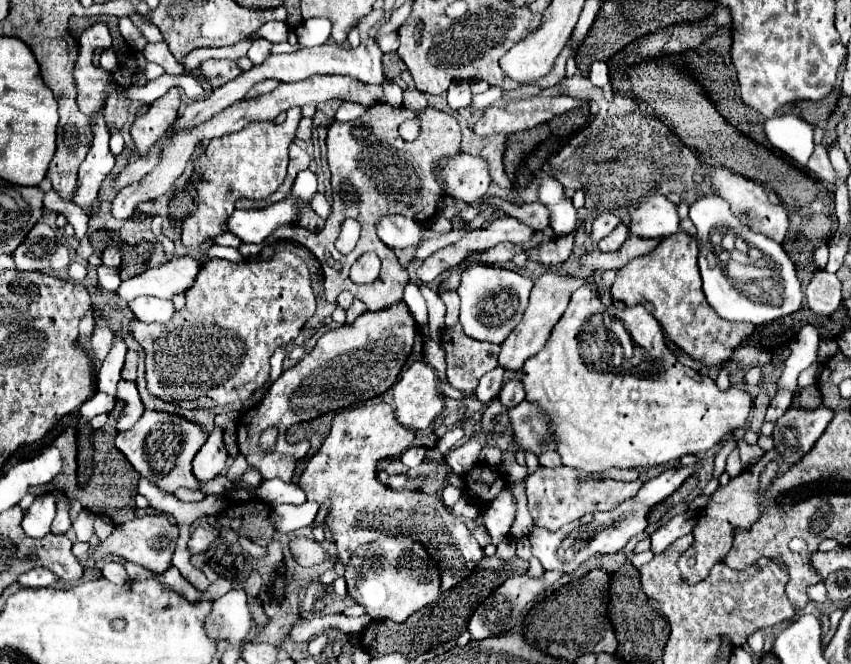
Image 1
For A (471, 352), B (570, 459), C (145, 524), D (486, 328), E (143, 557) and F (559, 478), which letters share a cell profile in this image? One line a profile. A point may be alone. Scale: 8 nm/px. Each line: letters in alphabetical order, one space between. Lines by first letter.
A
B
C E
D
F

